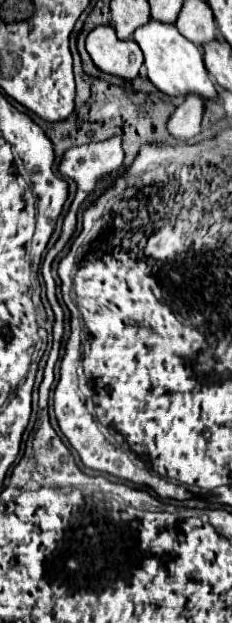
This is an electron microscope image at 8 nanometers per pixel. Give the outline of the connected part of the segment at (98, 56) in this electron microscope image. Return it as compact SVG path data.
M95 26L85 40L85 48L97 68L107 74L133 80L139 76L143 52L133 40L119 40L111 26Z

